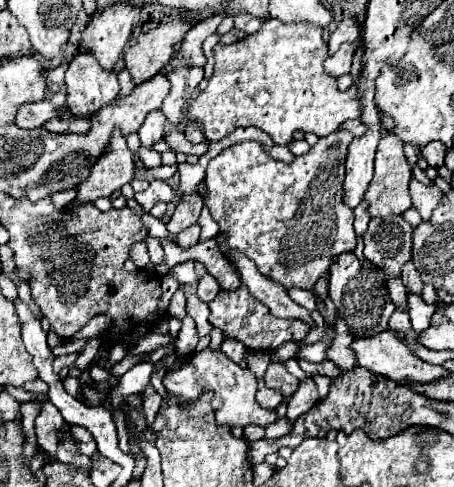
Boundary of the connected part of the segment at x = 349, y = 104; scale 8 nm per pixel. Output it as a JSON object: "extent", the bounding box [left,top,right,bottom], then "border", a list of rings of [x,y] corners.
{"extent":[185,18,361,144],"border":[[[271,18],[265,20],[261,30],[251,36],[245,36],[233,44],[217,44],[213,54],[215,70],[207,88],[201,90],[185,110],[185,118],[199,124],[209,142],[229,136],[239,126],[255,126],[267,132],[275,144],[289,144],[297,130],[329,136],[341,122],[361,116],[355,88],[339,92],[335,78],[323,72],[323,62],[329,56],[327,42],[323,38],[323,30],[313,24],[283,24]]]}

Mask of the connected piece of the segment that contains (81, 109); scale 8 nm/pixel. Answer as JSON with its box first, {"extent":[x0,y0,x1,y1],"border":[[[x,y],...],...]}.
{"extent":[65,52,119,116],"border":[[[79,52],[65,72],[67,104],[75,116],[91,116],[101,106],[107,106],[119,96],[119,82],[115,72],[103,70],[97,60]]]}

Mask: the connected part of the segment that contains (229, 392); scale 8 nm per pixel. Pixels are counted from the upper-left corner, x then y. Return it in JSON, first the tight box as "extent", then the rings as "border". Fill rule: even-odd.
{"extent":[163,346,277,426],"border":[[[209,346],[201,352],[193,352],[185,356],[183,364],[179,368],[169,368],[167,374],[163,376],[163,384],[167,392],[175,398],[181,398],[189,404],[193,404],[201,392],[213,392],[213,410],[215,410],[215,420],[221,426],[249,426],[249,424],[259,424],[267,426],[277,420],[275,410],[261,408],[255,402],[257,394],[257,378],[249,368],[241,368],[237,362],[233,362],[225,352],[221,350],[211,350]]]}

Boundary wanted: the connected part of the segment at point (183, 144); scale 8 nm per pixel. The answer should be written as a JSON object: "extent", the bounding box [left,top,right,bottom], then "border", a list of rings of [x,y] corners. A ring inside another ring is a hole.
{"extent":[165,130,209,156],"border":[[[171,130],[165,140],[169,142],[169,146],[173,148],[173,152],[183,152],[183,154],[197,154],[197,156],[203,156],[209,148],[209,142],[201,142],[201,144],[191,144],[187,142],[185,134],[183,132],[177,132],[177,130]]]}

